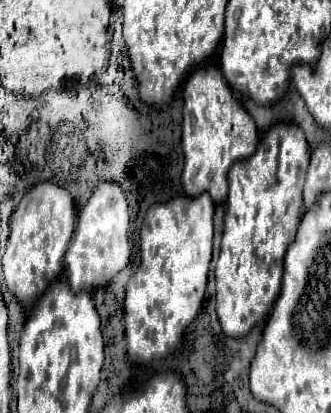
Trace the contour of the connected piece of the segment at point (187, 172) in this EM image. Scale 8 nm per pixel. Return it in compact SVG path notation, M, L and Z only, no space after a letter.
M214 65L196 69L182 91L182 153L184 153L184 191L190 197L210 193L214 201L228 195L228 169L238 159L248 159L258 145L258 129L250 113L236 101L232 89Z

